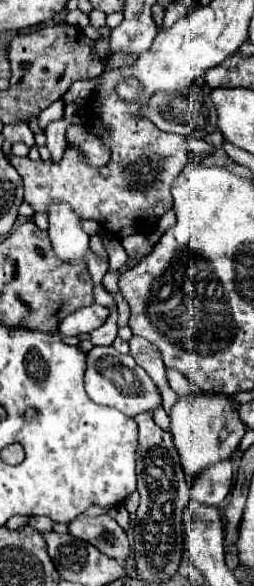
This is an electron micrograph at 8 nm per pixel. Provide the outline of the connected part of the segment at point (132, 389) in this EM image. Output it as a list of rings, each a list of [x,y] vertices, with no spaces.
[[[93,347],[87,353],[87,371],[85,371],[85,389],[91,401],[107,407],[115,407],[121,413],[135,417],[143,411],[153,411],[161,405],[157,387],[149,375],[133,361],[131,355],[121,355],[115,347]]]

